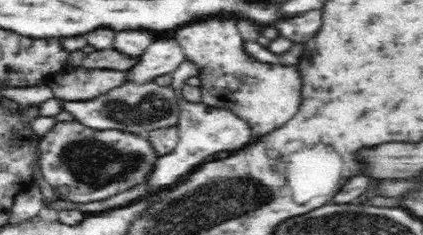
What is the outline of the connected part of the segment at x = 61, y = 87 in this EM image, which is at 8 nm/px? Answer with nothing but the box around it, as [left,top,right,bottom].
[50,68,128,102]

